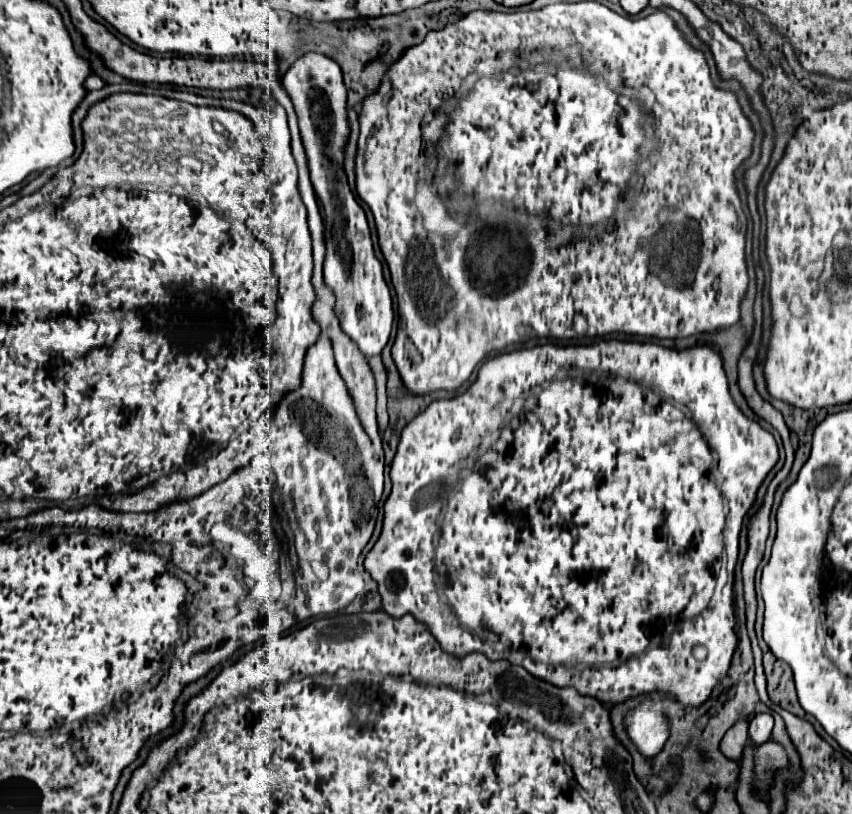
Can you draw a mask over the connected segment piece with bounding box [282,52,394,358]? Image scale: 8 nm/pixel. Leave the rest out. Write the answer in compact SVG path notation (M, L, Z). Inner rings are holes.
M308 52L288 68L282 78L282 86L294 102L302 144L308 156L310 180L324 208L324 282L336 296L334 308L342 330L358 344L366 358L376 356L388 344L394 323L394 308L390 288L382 274L382 264L374 256L366 214L356 202L342 168L342 148L350 130L346 120L346 88L342 84L340 66L326 54Z

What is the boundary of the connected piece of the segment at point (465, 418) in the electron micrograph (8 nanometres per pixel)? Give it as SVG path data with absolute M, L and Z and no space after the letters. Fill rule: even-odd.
M611 339L600 340L592 345L557 346L554 343L546 343L532 348L517 349L510 354L490 358L486 364L482 364L476 382L464 394L460 394L452 400L432 402L422 414L418 414L404 428L400 444L398 444L398 452L392 462L392 472L390 472L392 492L384 504L384 528L382 528L382 534L378 540L412 540L412 542L404 544L406 546L404 552L390 554L388 562L384 562L384 560L376 562L380 566L370 564L370 566L366 566L366 570L378 582L378 592L382 596L382 608L390 616L400 618L406 612L414 614L416 620L420 620L428 626L428 630L434 634L434 638L440 642L440 646L454 656L464 656L470 652L484 652L490 660L508 658L516 664L520 662L520 666L526 666L534 676L544 678L546 682L550 682L550 664L552 664L552 684L554 686L574 686L580 694L594 696L594 698L602 700L604 704L618 704L618 702L624 702L626 698L646 694L652 690L660 690L660 692L676 694L676 698L684 704L684 708L694 708L696 704L704 702L710 696L710 692L718 684L720 676L724 676L724 672L728 672L728 668L730 668L730 658L732 658L734 648L738 643L737 634L734 632L736 617L733 598L734 571L738 561L738 536L740 536L742 520L756 500L760 482L774 468L776 462L778 462L778 446L776 446L774 436L770 432L766 432L756 420L746 418L740 412L740 408L734 404L730 390L728 390L726 372L722 368L722 358L713 347L708 347L707 344L677 350L662 347L651 341L632 342ZM574 366L582 368L580 376L554 382L556 372L560 372L564 368L574 368ZM612 368L634 370L634 374L630 374L630 378L626 378L626 376L616 374L616 370L612 370ZM544 382L552 382L552 384L536 396L538 398L536 408L530 408L528 414L522 414L524 422L520 416L520 420L518 420L518 424L514 424L514 428L504 426L504 436L500 436L500 440L494 446L498 450L498 458L496 460L486 460L486 458L480 460L476 464L474 472L470 474L470 478L466 478L462 482L462 486L450 496L450 500L446 502L446 506L442 510L442 500L440 500L440 496L436 496L440 492L434 490L430 494L430 486L434 486L438 482L450 486L458 483L460 472L462 472L462 478L468 474L467 468L466 470L460 468L458 438L468 438L468 434L474 434L472 424L480 422L478 418L492 418L496 414L502 414L502 418L508 418L512 404L516 400L526 398L524 394L528 394L536 386L542 386ZM722 500L723 508L725 503L729 507L729 512L726 514L726 528L724 527ZM660 544L666 544L666 546L678 544L678 556L674 556L674 558L668 556L668 550L666 550L666 556L660 556L660 554L664 554L664 552L658 552ZM716 561L719 561L721 569L726 568L728 573L728 580L722 590L718 589L718 585L721 584L716 584L718 574L714 574L714 570L712 570ZM694 582L698 584L700 598L696 598L696 588L692 588ZM716 595L719 597L718 603L709 606L710 598L714 598ZM446 604L452 610L452 614L446 614ZM490 636L496 636L496 640L500 640L504 644L506 650L502 654L494 650Z

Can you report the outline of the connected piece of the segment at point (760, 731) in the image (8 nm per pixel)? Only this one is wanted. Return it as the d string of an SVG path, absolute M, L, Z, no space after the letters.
M756 714L752 720L750 720L750 740L754 744L764 744L770 740L770 734L772 734L772 728L774 728L774 718L772 714Z

